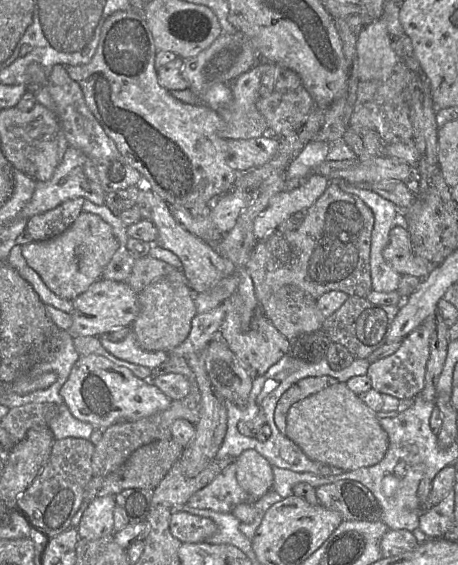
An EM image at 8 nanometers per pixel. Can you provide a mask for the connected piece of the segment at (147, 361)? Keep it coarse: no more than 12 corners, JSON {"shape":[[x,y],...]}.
{"shape":[[133,331],[119,342],[101,339],[115,357],[154,369],[168,352],[146,351]]}

